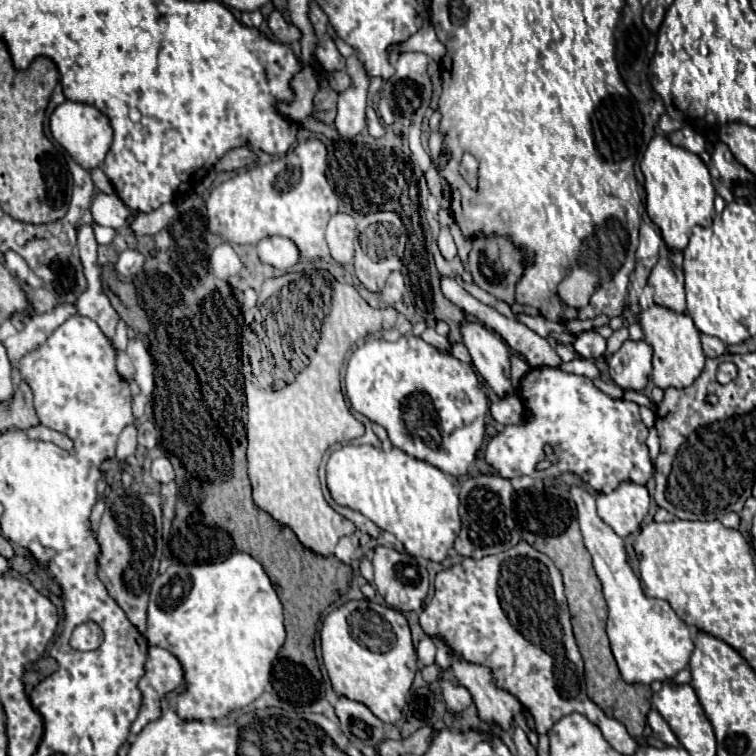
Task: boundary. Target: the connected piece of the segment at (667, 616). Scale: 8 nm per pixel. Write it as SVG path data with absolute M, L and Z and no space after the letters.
M571 487L571 497L577 505L585 547L593 557L593 567L603 585L603 595L608 606L607 635L611 641L611 651L617 657L621 677L627 683L645 685L649 685L651 681L673 679L681 669L689 665L689 657L693 653L691 629L677 617L667 601L651 599L643 593L641 581L627 561L625 541L599 519L595 497L581 487Z

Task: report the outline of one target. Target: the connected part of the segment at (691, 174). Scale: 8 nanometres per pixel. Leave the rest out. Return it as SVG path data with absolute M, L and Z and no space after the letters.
M655 137L643 155L641 171L645 175L645 205L651 221L661 229L667 249L683 253L689 243L691 229L695 225L709 227L715 219L715 191L705 163L697 155L671 145L665 137Z

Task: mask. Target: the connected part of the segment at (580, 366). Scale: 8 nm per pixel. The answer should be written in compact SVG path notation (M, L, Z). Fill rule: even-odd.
M573 359L571 363L565 363L565 367L561 367L563 371L569 371L569 373L577 373L577 375L585 375L585 377L591 377L591 379L601 379L601 373L597 369L597 365L589 359Z

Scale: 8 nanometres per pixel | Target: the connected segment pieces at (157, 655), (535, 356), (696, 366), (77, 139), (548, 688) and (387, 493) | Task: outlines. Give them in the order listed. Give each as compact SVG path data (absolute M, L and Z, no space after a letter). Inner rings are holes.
M149 649L145 675L139 681L143 693L143 705L139 717L131 725L131 737L135 737L147 723L161 717L161 701L175 689L185 685L185 671L181 661L165 649Z
M443 277L441 279L441 289L443 289L443 293L445 293L445 297L447 299L451 299L457 307L461 307L469 317L475 317L477 321L481 321L483 325L487 325L489 329L493 329L493 331L497 331L503 339L505 339L505 343L509 345L509 349L513 351L513 353L521 353L523 357L525 357L525 361L531 365L531 367L543 367L543 365L549 365L549 367L559 367L563 361L561 361L561 357L555 353L555 349L547 343L547 339L543 339L543 337L539 337L535 331L531 331L529 327L525 327L525 325L521 325L519 321L515 321L515 319L507 319L507 317L503 317L503 315L499 315L493 307L489 307L489 305L483 305L481 301L477 301L475 297L471 297L455 279L449 279L449 277Z
M653 305L641 311L641 327L645 331L645 341L653 347L653 383L659 389L685 389L695 383L705 367L705 353L701 347L701 331L695 327L689 315L679 315L671 309Z
M65 101L53 111L51 135L85 169L93 169L93 167L101 165L111 147L111 141L113 141L113 129L109 125L107 115L103 115L99 109L95 109L91 105L75 103L75 101Z
M521 541L517 547L501 555L489 555L479 561L463 559L461 563L437 573L435 595L431 603L423 609L419 623L429 637L443 637L453 649L453 653L461 655L465 661L487 665L493 671L497 685L515 695L521 705L533 715L535 731L539 735L545 735L561 717L569 713L581 713L593 719L593 723L597 723L597 727L603 731L605 741L615 751L623 755L633 755L633 751L637 749L637 741L627 733L625 725L613 717L607 717L587 697L583 659L573 639L561 571L547 555L535 551L529 543Z
M343 445L327 461L327 487L335 503L361 511L377 527L393 533L413 557L441 563L459 535L459 495L451 479L397 447L383 451L373 445Z

